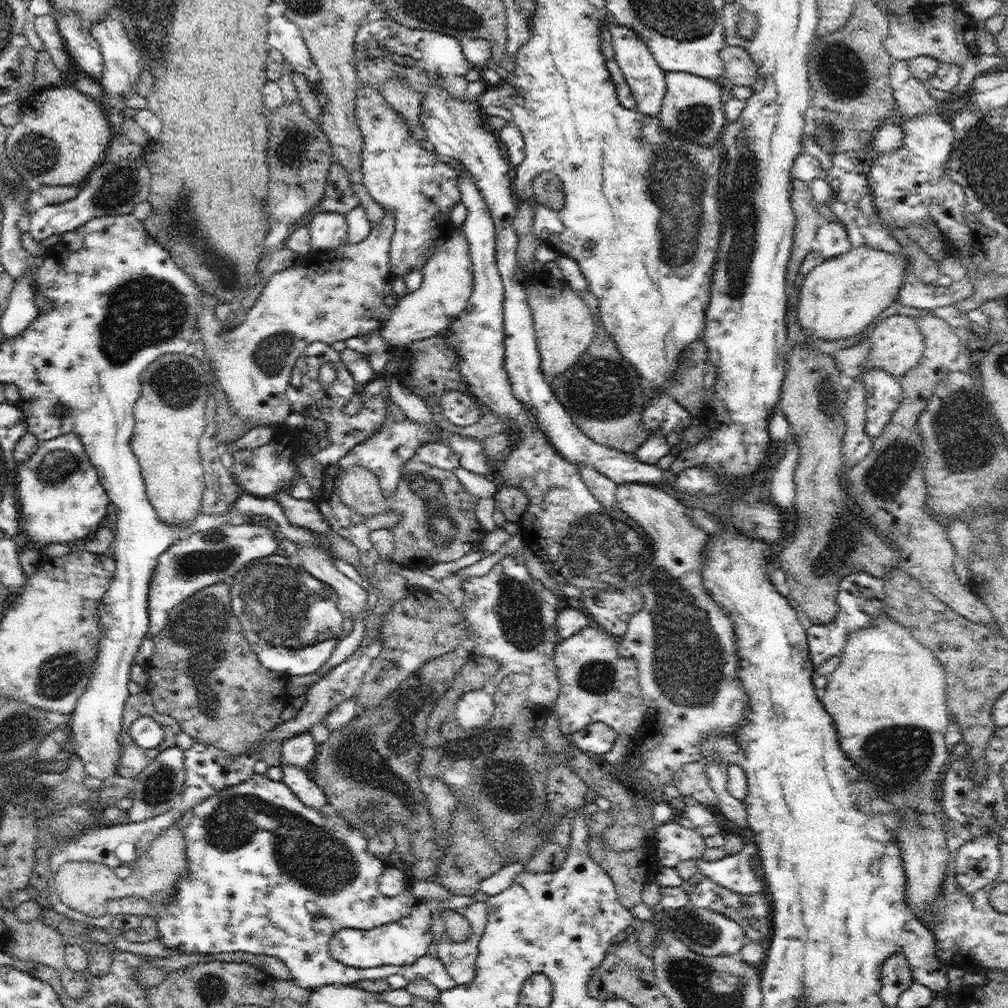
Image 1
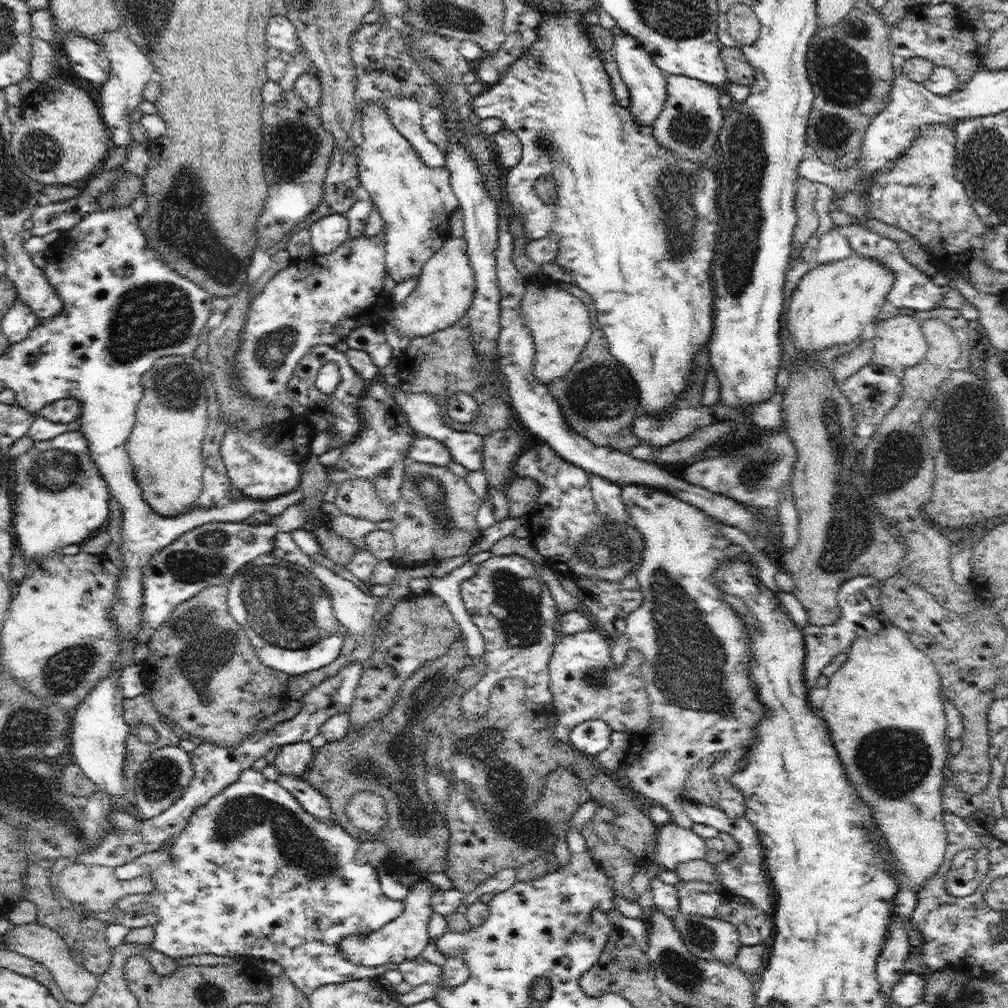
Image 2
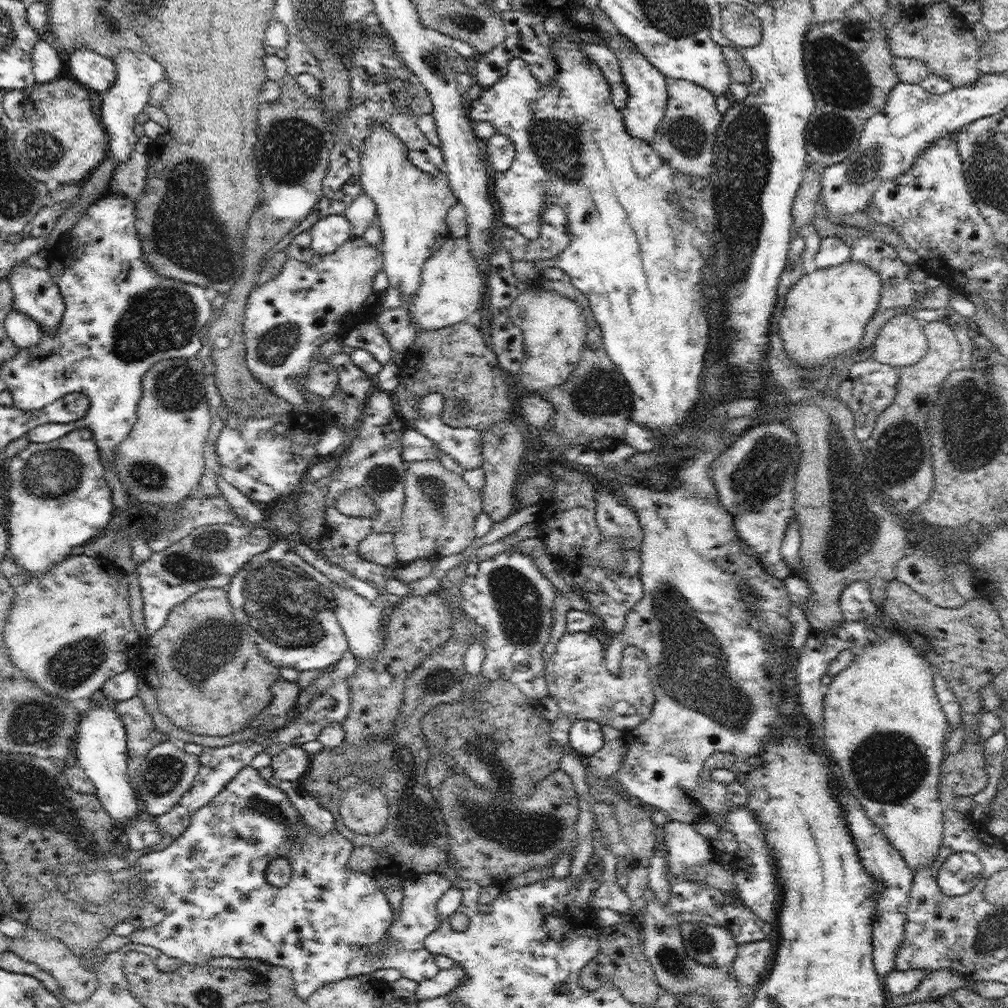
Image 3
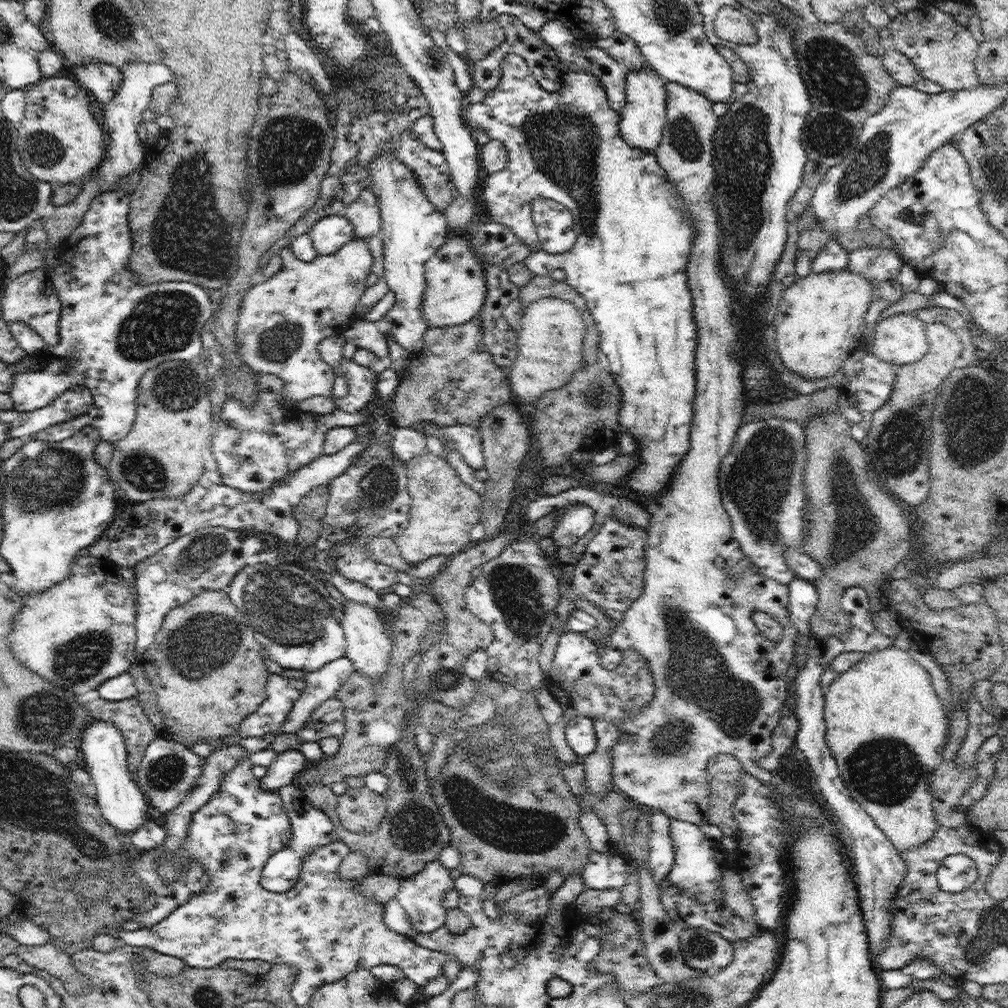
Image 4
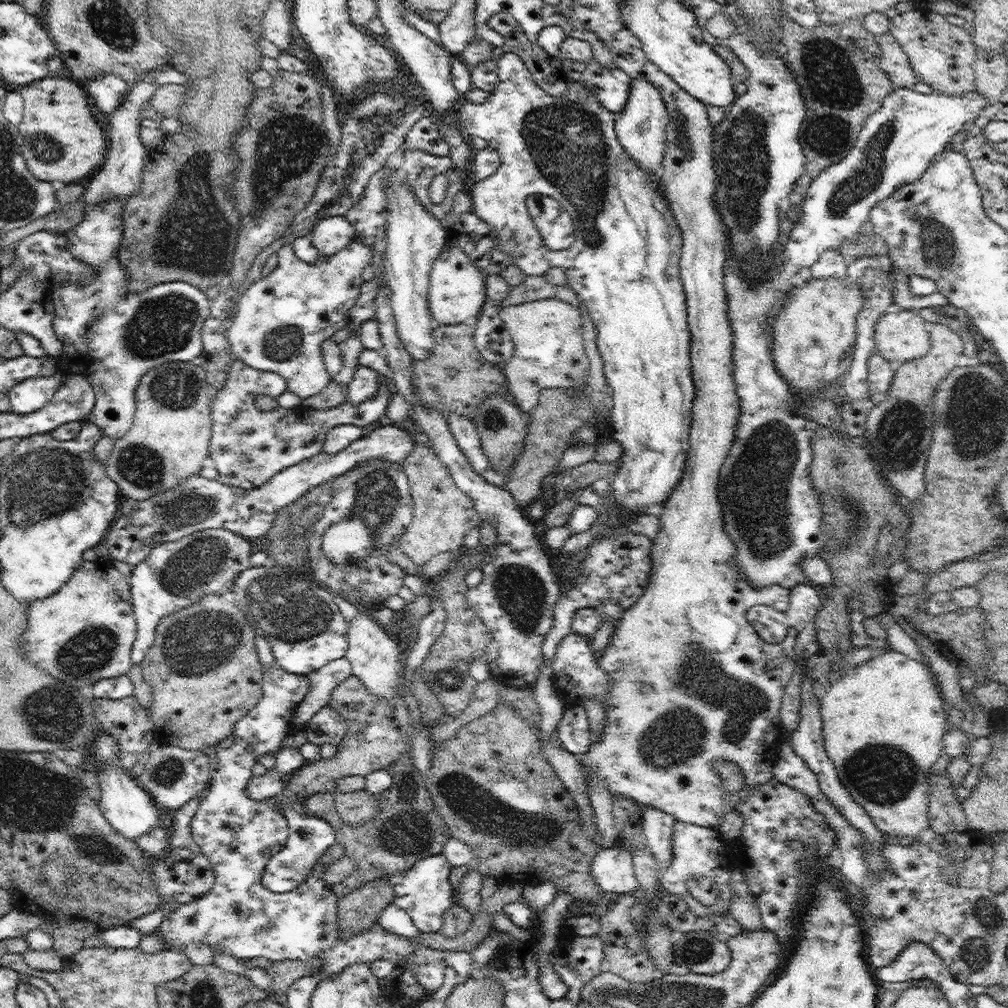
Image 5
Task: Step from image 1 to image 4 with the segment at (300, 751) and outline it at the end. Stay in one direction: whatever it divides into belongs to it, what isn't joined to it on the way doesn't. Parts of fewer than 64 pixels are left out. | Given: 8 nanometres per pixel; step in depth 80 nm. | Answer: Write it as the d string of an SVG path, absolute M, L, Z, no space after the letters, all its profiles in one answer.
M286 750L282 752L268 767L266 775L260 779L261 787L267 791L277 793L281 786L286 786L304 770L306 758L300 750Z

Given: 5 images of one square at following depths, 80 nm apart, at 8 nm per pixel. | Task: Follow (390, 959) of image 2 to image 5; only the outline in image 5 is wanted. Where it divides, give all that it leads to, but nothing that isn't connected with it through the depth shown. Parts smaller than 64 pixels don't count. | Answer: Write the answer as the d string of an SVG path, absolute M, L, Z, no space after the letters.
M441 852L419 860L409 870L385 877L395 892L393 902L405 910L420 932L436 932L442 928L444 913L453 903L454 890L449 879L452 867Z

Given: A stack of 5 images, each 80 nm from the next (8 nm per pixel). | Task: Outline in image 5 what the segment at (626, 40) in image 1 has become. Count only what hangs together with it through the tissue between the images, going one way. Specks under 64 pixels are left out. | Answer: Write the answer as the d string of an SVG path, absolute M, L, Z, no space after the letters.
M635 78L630 81L630 90L628 91L628 100L625 107L620 112L615 112L615 131L618 140L624 147L624 150L639 164L642 171L649 175L657 176L657 168L662 164L664 151L666 150L665 130L669 121L669 114L660 94L660 91L649 80Z

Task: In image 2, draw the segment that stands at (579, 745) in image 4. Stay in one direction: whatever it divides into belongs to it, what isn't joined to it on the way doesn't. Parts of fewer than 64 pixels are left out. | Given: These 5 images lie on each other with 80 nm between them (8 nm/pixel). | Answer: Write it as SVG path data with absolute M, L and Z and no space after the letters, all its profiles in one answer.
M590 720L572 729L569 742L574 749L588 755L598 755L610 747L612 728L602 720Z

